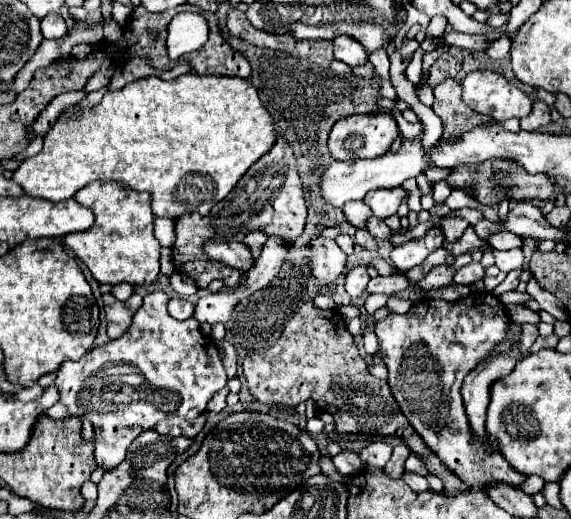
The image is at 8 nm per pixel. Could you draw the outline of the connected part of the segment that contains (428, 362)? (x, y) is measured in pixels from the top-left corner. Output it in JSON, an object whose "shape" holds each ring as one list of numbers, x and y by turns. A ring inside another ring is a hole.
{"shape":[[484,293,474,297,474,303,470,301,444,301,444,299,432,299,428,303,414,303,412,309,404,315,400,313,390,313,388,317,376,321,376,337,380,341,378,357,382,363,388,367,388,385,394,393,394,399,398,401,402,413,410,421,410,425,416,429,416,433,424,439,424,443,440,457,440,461,452,469,470,489,482,489,488,483,494,481,504,481,508,485,518,487,524,481,524,475,514,471,498,447,494,449,492,445,486,449,480,439,470,431,462,397,460,397,460,387,464,377,494,349,504,339,506,327,510,319,506,313,506,307,494,293]]}

